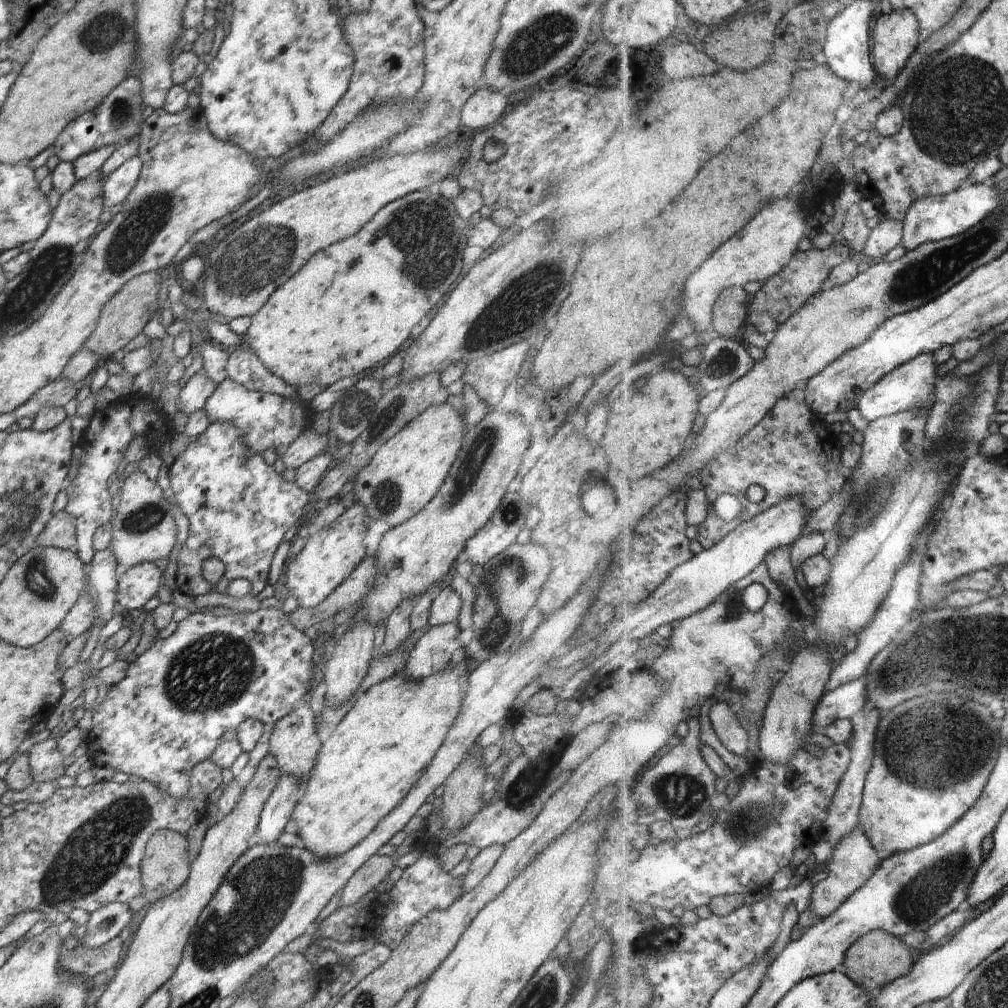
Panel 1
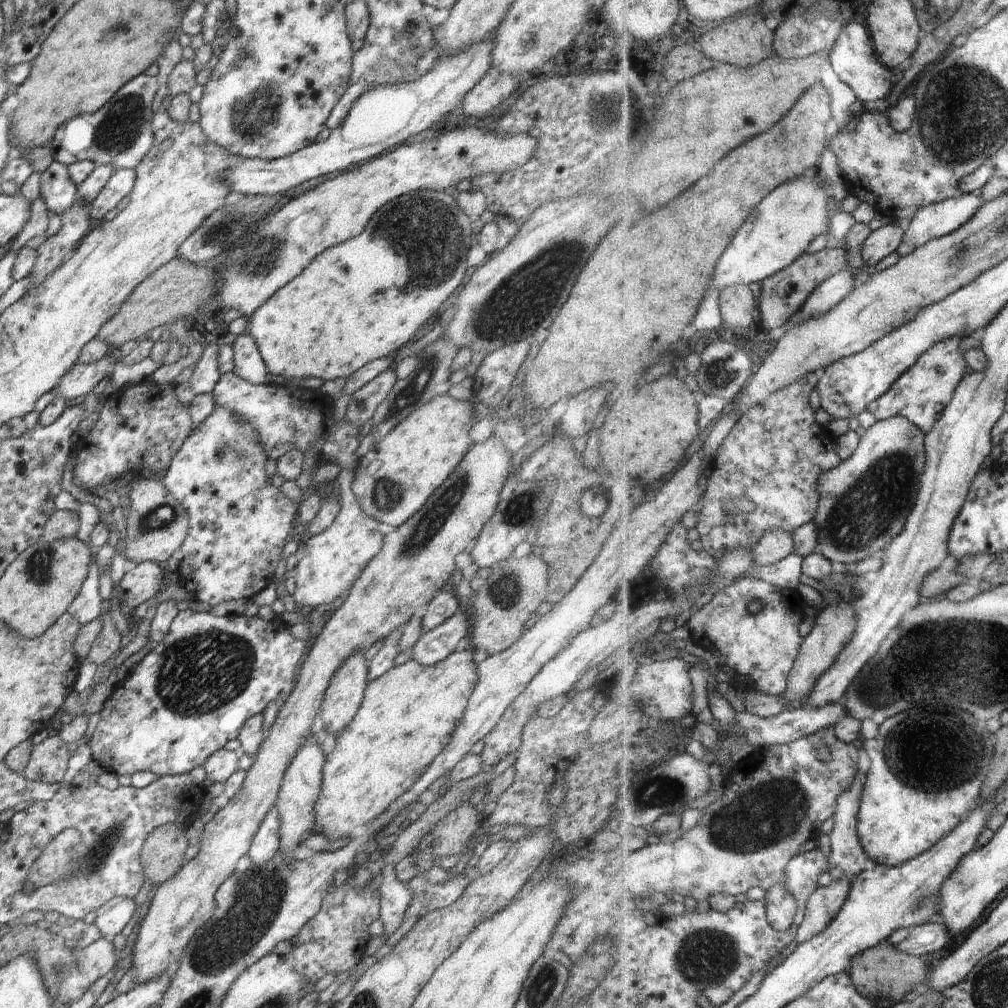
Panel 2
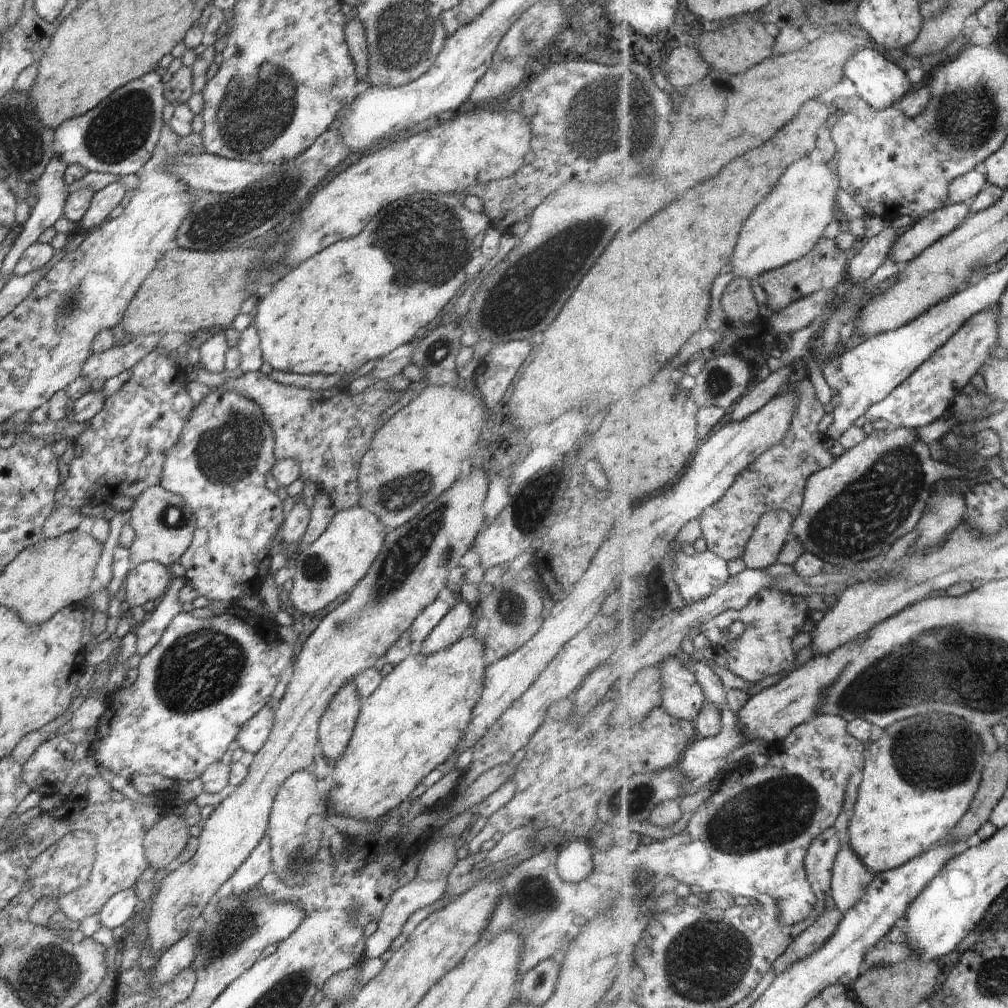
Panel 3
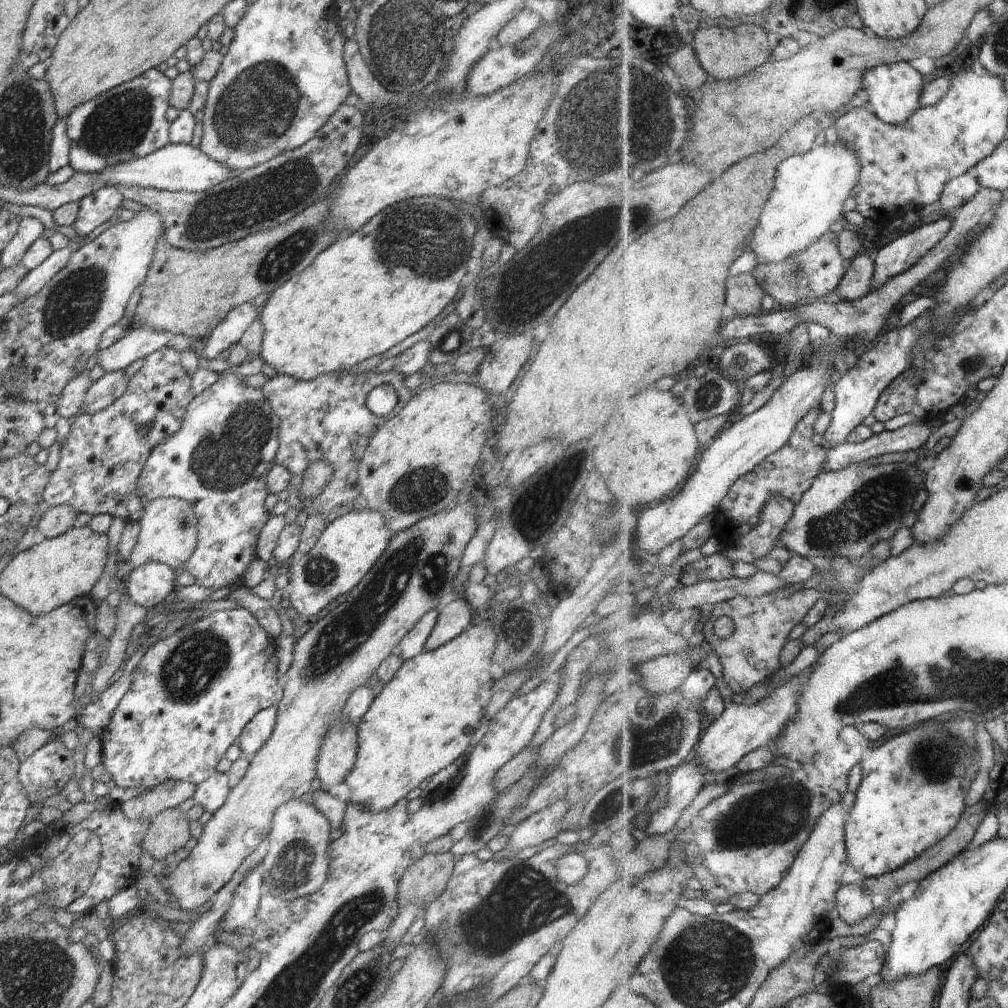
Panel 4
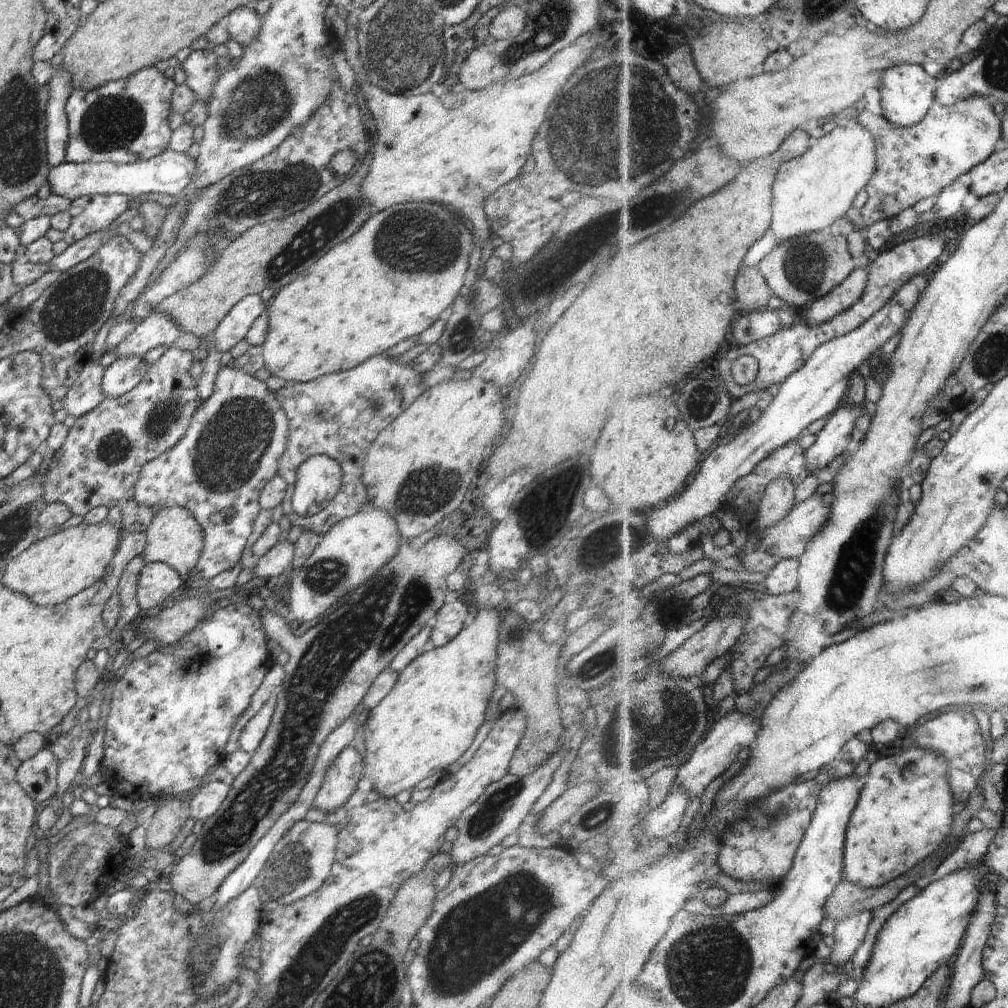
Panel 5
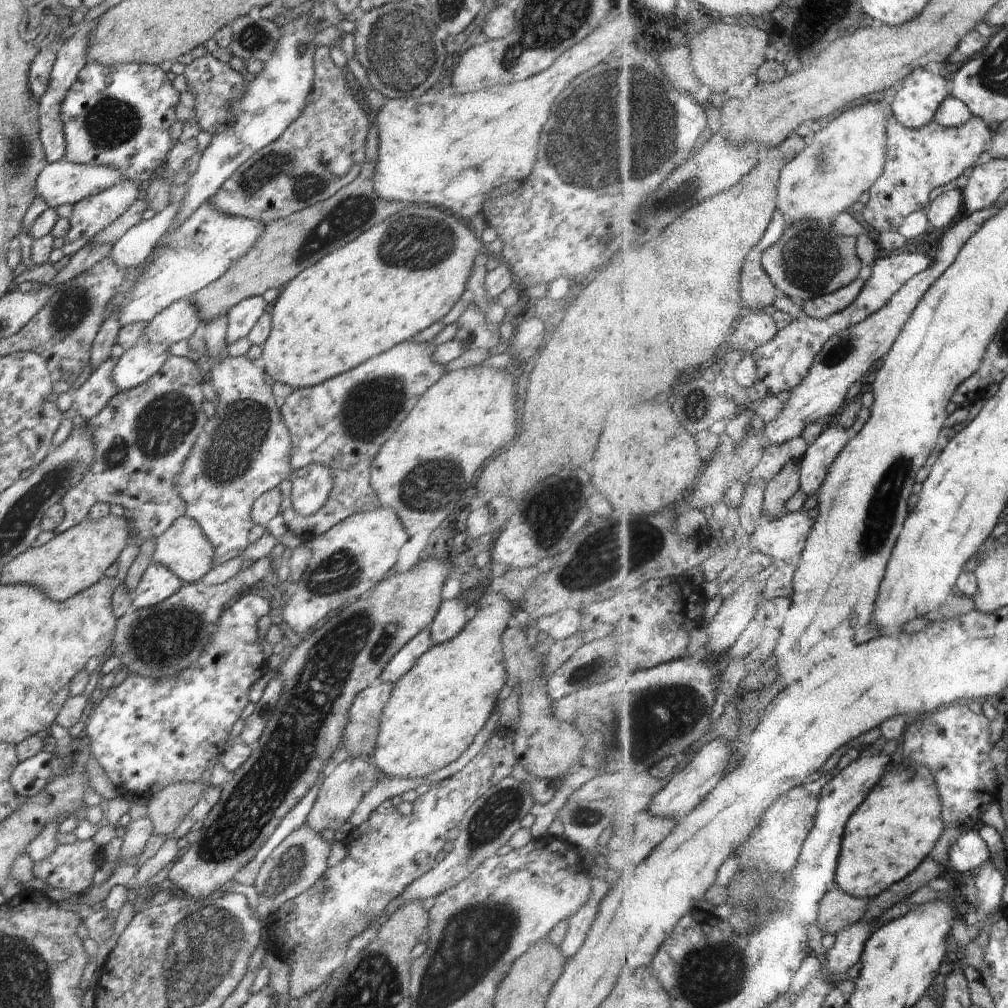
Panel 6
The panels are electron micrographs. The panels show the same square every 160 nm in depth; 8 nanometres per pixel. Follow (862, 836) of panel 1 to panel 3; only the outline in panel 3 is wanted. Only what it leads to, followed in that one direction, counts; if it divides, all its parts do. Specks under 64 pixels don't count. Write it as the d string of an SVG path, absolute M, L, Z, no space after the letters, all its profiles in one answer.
M836 906L827 909L822 915L817 915L817 921L804 934L801 934L790 948L775 962L773 972L776 977L788 973L794 965L810 958L821 948L829 944L829 940L837 933L845 912Z

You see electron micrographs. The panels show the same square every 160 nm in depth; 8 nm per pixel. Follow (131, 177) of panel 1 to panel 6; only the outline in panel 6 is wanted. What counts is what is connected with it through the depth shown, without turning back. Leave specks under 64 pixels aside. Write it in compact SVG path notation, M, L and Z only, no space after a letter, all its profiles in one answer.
M124 179L108 190L98 194L93 194L75 202L73 211L69 217L70 228L68 234L63 238L64 244L62 252L66 256L72 257L75 252L78 252L83 246L86 246L93 240L95 234L104 230L109 224L112 224L119 216L122 216L136 202L140 196L140 184L133 180Z

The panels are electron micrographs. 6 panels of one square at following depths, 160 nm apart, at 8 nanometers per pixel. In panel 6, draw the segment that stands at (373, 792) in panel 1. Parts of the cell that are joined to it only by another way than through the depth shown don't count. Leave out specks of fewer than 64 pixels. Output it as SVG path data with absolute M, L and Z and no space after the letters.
M486 592L478 603L476 615L469 620L456 638L441 645L433 644L417 663L398 682L380 717L380 730L371 763L386 776L420 778L440 770L462 756L472 744L474 736L496 706L502 687L509 683L505 669L505 654L501 643L502 633L508 628L509 618L515 614L516 605L497 592Z

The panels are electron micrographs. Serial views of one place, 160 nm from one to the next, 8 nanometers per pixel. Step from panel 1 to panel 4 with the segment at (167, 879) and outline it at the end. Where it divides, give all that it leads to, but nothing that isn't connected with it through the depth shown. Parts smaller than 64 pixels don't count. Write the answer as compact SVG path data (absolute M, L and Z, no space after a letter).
M171 807L151 819L142 846L152 858L162 860L178 849L184 848L190 838L186 813L180 807Z

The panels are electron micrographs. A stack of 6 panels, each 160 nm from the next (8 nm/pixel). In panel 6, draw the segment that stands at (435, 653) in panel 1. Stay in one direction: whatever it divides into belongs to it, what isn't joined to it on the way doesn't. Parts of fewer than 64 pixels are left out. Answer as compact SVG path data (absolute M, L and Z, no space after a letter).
M458 597L441 602L434 620L428 626L433 644L444 644L456 638L464 630L469 621L464 613L466 608L466 602Z

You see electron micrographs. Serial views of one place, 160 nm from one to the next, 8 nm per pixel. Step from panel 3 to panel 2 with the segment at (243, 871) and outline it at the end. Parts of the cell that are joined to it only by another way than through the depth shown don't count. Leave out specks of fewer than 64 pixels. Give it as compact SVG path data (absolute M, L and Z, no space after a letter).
M274 806L266 813L247 852L252 865L262 866L279 852L279 824L279 814Z

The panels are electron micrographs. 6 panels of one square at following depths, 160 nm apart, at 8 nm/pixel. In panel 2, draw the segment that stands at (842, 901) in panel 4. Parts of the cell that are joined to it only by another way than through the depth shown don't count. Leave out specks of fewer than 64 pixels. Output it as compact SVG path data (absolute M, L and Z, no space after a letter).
M866 718L866 720L861 720L861 722L862 734L860 736L863 748L860 756L860 774L857 777L857 781L851 786L851 789L841 794L837 813L830 822L829 828L830 838L832 840L832 852L829 856L829 873L832 876L832 880L836 883L844 881L845 879L850 882L856 882L859 874L865 871L864 868L866 868L866 862L868 862L868 855L870 855L864 848L859 835L859 814L865 791L865 782L867 781L867 775L872 764L871 758L864 748L864 744L867 740L877 737L880 726L871 718Z

